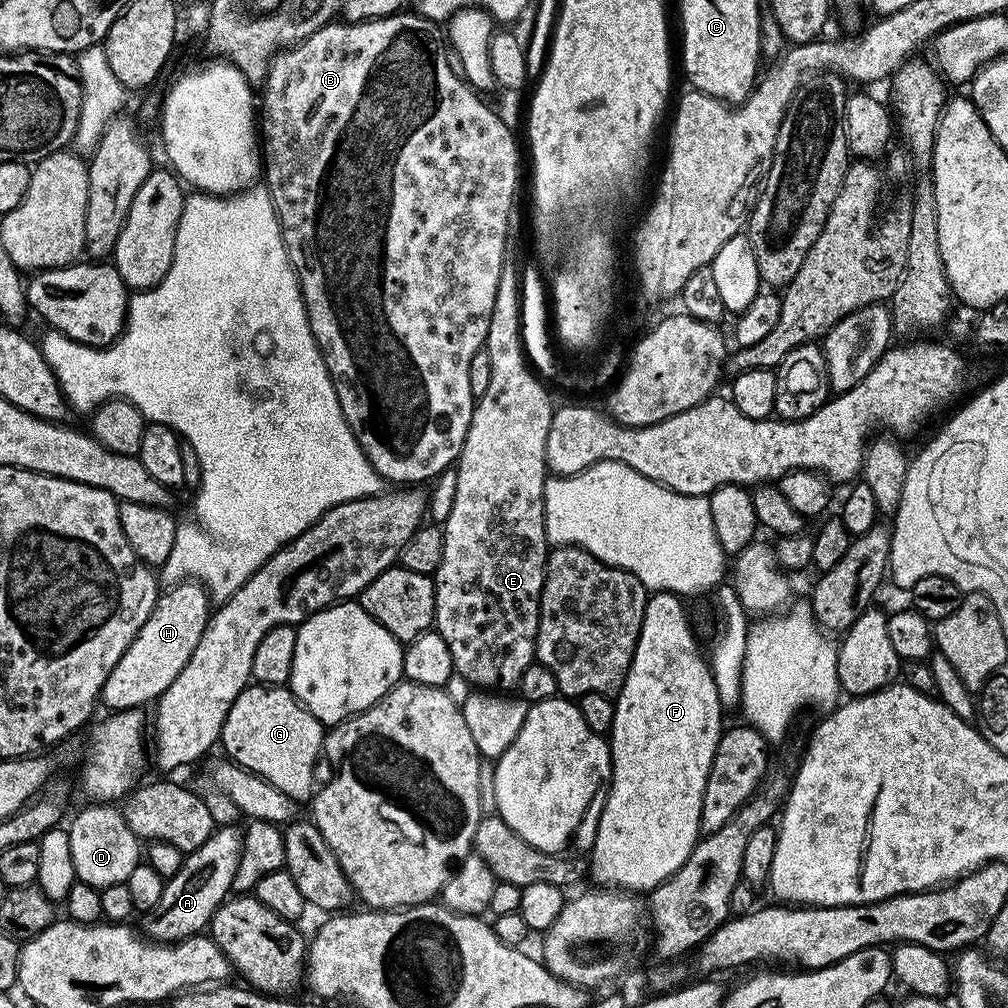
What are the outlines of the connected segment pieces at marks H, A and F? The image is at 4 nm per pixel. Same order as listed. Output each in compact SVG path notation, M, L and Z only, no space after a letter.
M194 580L165 587L157 595L154 610L150 618L146 618L146 626L138 630L126 654L118 658L118 666L110 670L110 678L106 678L106 686L100 692L103 707L105 704L108 710L119 710L148 703L151 705L159 700L170 682L178 678L182 666L190 662L190 654L194 654L194 646L198 646L198 638L202 638L208 625L208 604L208 591Z
M222 825L212 831L210 838L206 838L198 850L187 853L178 874L165 879L162 898L154 910L139 917L139 931L147 939L161 944L175 944L177 940L189 940L192 936L201 935L211 925L218 906L232 892L234 874L238 872L238 862L242 858L243 837L243 827Z
M653 591L649 595L626 682L615 697L616 713L610 733L612 783L608 785L608 797L590 849L590 876L600 883L597 885L612 890L644 894L657 888L684 865L690 850L702 835L702 794L725 727L726 712L720 706L718 686L714 686L709 661L696 645L696 636L692 633L692 624L688 621L683 602L672 591Z

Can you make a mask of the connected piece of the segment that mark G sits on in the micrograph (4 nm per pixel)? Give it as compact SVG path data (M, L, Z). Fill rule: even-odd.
M249 686L230 706L220 744L227 759L258 774L270 786L278 786L291 800L308 802L314 795L312 775L316 759L322 756L325 735L325 725L314 719L287 687Z

